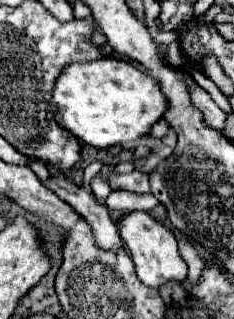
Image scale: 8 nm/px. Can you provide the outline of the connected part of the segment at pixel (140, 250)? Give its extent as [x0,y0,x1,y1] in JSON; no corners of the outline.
[119,212,187,288]

